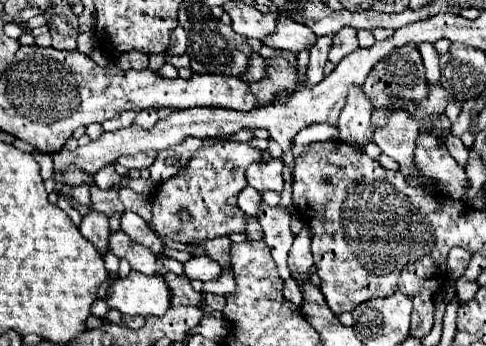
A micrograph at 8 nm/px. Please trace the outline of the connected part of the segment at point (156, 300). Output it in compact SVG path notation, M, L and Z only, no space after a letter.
M130 271L128 277L118 277L108 289L106 303L110 309L120 311L122 315L164 315L170 307L170 289L160 275L142 275Z

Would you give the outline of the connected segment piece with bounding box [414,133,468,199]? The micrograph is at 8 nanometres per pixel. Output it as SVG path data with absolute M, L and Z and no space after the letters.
M420 133L414 159L422 177L430 179L440 193L454 199L464 197L468 185L466 171L452 159L446 145L438 137L430 133Z

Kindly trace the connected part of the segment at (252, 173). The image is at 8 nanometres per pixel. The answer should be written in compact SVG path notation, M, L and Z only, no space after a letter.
M260 155L258 161L254 161L248 169L246 169L246 179L248 185L254 187L256 191L266 191L272 189L276 193L282 193L284 187L284 179L282 179L282 167L284 167L284 159L274 159L274 157L264 157Z

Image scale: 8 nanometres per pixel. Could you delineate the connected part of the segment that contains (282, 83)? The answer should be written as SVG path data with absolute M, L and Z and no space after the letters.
M278 51L272 59L268 59L270 69L266 69L266 77L262 77L258 83L252 83L250 89L258 101L268 105L284 91L294 91L298 81L296 71L296 53Z

